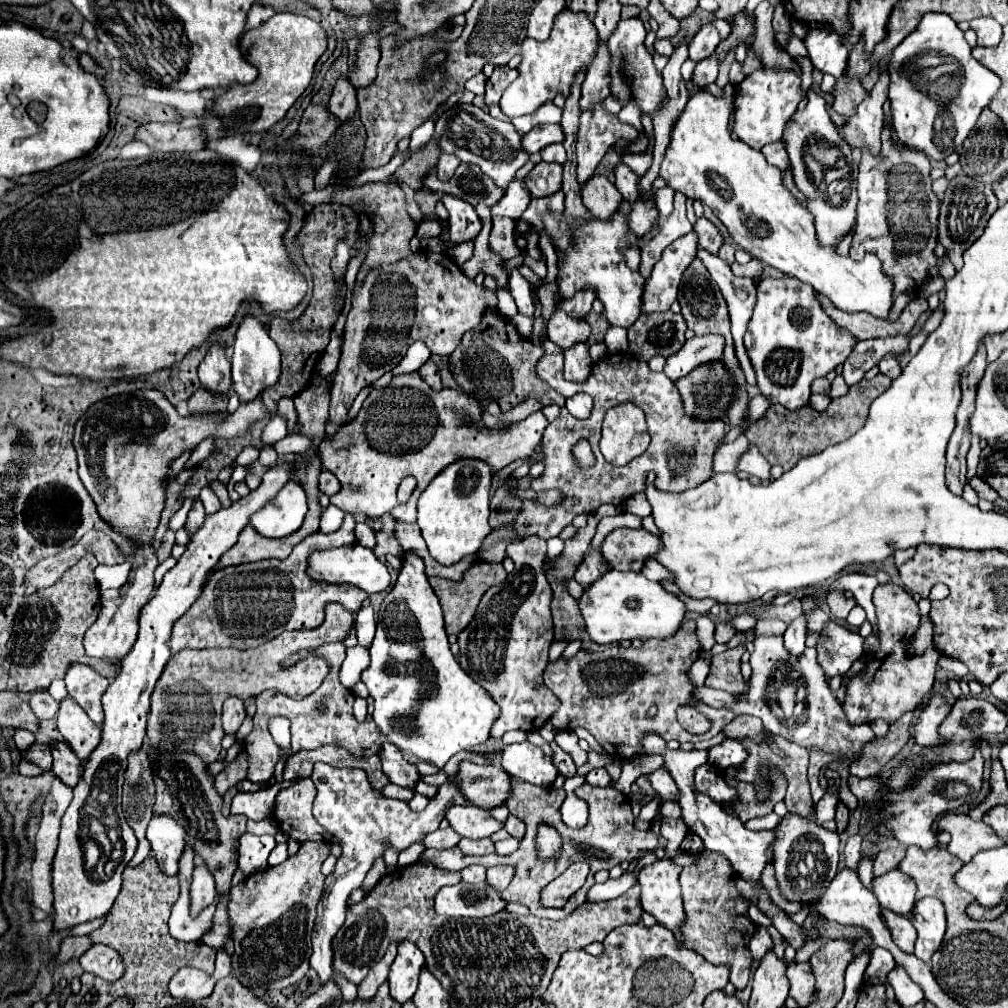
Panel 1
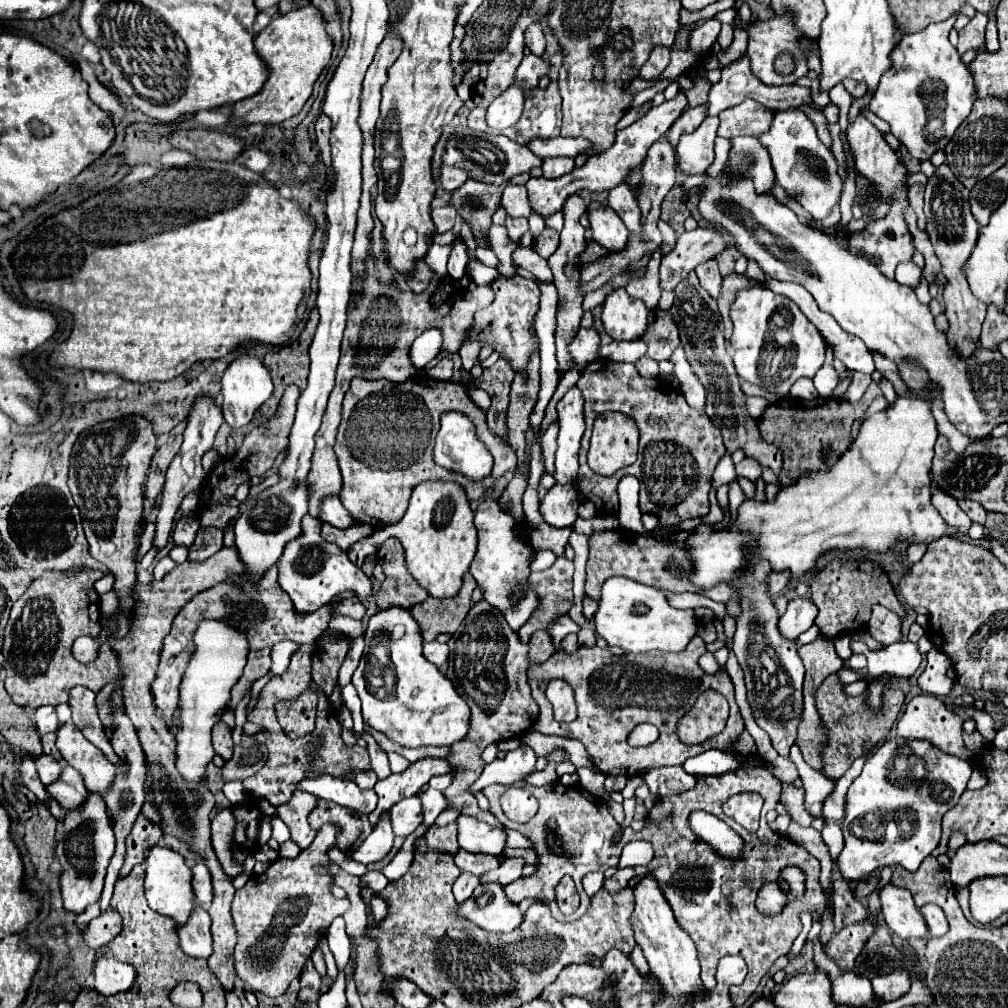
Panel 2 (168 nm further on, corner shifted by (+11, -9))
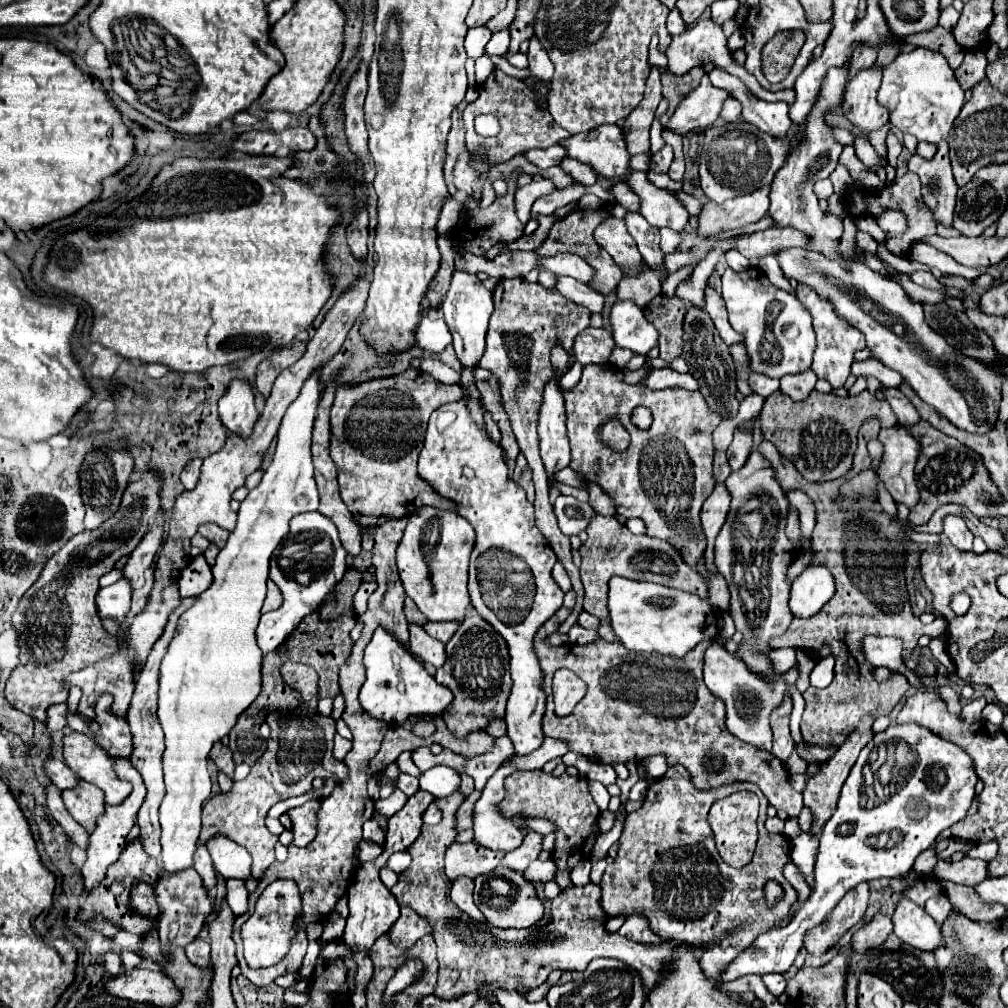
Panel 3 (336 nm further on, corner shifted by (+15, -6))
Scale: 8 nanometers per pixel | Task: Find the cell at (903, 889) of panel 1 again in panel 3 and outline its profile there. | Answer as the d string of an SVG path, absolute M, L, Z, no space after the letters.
M902 900L896 906L892 922L894 934L904 940L904 944L912 944L912 948L934 952L936 948L944 946L940 926L932 920L932 916L928 916L922 906L912 904L910 900Z

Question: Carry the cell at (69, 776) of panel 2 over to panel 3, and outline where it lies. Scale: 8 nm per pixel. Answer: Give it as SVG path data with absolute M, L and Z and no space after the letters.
M80 780L76 788L64 790L62 800L74 820L82 824L88 832L96 828L98 816L104 814L104 792L84 780Z

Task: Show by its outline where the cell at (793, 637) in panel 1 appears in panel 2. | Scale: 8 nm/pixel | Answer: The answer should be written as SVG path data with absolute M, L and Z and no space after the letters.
M794 597L788 603L786 613L778 621L780 635L784 635L784 639L798 639L804 631L808 631L814 625L816 615L818 607L810 599Z

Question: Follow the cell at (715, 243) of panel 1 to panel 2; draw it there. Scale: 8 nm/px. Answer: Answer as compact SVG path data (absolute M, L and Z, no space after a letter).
M708 259L704 261L700 267L694 269L698 279L700 279L700 285L716 299L718 293L720 293L720 283L722 283L722 277L720 277L720 271L718 271L718 263L716 259Z

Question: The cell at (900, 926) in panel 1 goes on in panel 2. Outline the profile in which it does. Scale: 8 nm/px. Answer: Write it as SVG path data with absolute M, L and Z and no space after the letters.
M898 967L886 975L878 975L876 979L872 979L872 987L874 987L876 997L884 1001L892 1001L892 999L902 997L910 989L910 975L908 971Z

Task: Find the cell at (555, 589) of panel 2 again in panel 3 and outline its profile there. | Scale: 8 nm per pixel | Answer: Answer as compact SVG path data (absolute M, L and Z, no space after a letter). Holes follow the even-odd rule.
M574 590L565 593L562 608L540 627L534 640L536 654L544 670L544 690L548 694L542 722L548 738L562 740L570 752L578 752L600 764L612 764L612 760L640 762L646 756L664 754L668 766L682 764L688 768L692 784L696 784L700 790L720 788L734 782L752 782L764 792L776 810L784 810L794 818L800 814L804 808L802 792L796 792L790 786L784 764L772 756L772 752L744 744L724 726L724 702L716 698L702 680L704 650L710 646L710 642L700 642L684 658L628 652L620 640L598 640L588 646L566 644L554 648L546 638L558 630L575 602ZM560 668L572 670L588 684L586 696L568 716L552 716L552 676ZM708 750L724 754L726 768L720 774L710 774L702 766L702 758Z

